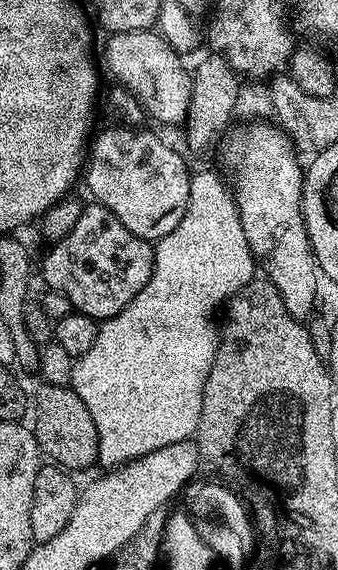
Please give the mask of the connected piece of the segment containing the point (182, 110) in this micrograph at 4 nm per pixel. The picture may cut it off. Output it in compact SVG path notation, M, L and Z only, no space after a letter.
M120 30L109 35L106 62L135 103L166 126L185 123L189 112L191 71L182 67L183 55L174 50L161 33L148 30Z

